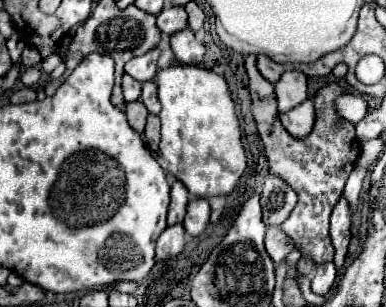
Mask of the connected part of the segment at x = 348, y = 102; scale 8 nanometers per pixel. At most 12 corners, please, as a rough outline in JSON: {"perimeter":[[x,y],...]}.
{"perimeter":[[348,93],[335,101],[338,115],[359,123],[367,115],[367,101]]}

